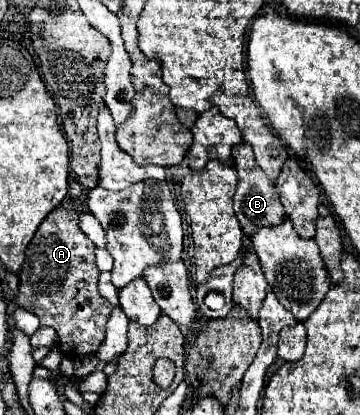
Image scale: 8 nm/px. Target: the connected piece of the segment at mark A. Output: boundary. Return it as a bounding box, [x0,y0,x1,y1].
[17,208,113,358]

